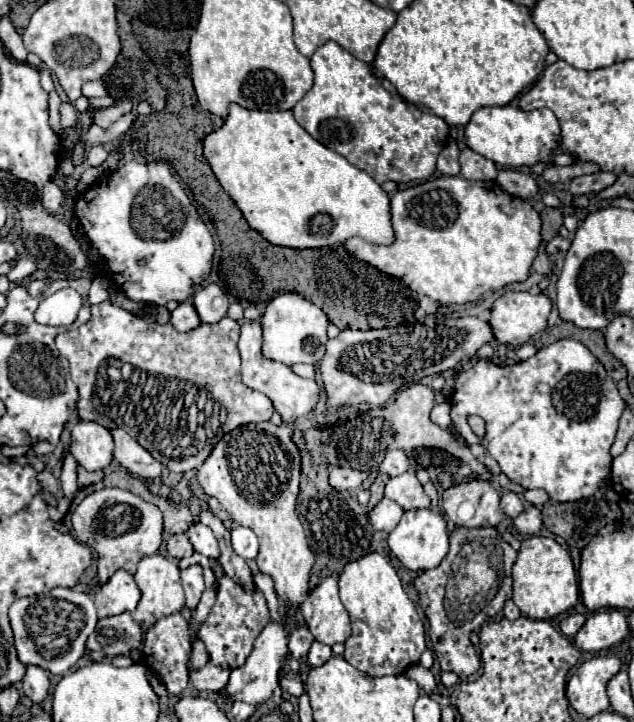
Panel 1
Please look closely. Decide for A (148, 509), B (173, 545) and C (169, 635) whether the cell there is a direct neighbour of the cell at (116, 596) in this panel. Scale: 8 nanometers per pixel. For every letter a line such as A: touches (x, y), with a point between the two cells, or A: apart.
A: touches (119, 569)
B: apart
C: apart

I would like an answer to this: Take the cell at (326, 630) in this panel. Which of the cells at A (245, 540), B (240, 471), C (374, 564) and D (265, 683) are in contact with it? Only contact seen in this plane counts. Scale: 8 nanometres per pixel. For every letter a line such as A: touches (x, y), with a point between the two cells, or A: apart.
A: apart
B: touches (304, 598)
C: touches (345, 608)
D: apart

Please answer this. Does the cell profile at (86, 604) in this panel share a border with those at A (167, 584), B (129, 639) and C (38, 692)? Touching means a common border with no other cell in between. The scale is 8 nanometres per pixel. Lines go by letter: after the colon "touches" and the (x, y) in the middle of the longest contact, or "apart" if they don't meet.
A: apart
B: touches (90, 635)
C: touches (39, 667)

